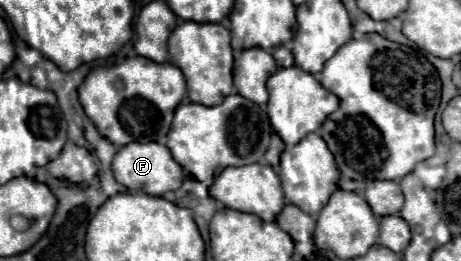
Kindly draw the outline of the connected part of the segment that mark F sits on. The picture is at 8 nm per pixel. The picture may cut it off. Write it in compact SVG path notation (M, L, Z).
M132 142L122 146L114 156L112 172L114 178L128 190L144 190L150 196L162 196L168 190L178 190L184 180L184 170L180 168L180 164L172 158L170 150L158 142L148 142L148 144Z

